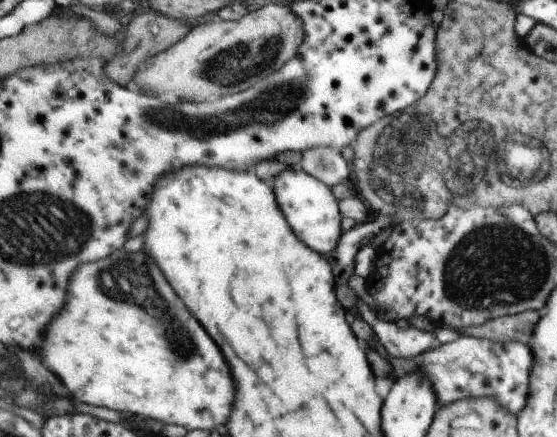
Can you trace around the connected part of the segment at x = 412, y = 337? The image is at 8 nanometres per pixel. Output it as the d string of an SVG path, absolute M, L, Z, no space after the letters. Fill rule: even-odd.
M358 297L354 301L359 316L363 318L374 331L376 341L386 349L386 355L397 359L411 359L429 349L434 334L418 330L413 326L406 329L395 326L394 322L379 320L363 300Z

